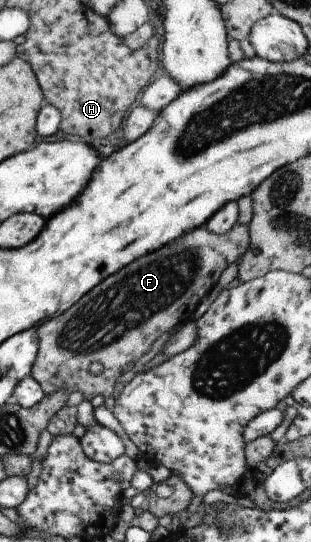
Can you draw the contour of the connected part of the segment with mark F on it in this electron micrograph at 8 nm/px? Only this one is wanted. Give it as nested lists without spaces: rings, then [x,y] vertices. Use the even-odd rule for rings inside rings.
[[[237,224],[222,235],[209,232],[203,226],[186,232],[153,254],[133,260],[133,264],[121,268],[117,274],[99,282],[69,310],[36,327],[39,346],[37,346],[37,358],[29,375],[41,385],[44,396],[49,396],[57,390],[67,390],[69,393],[79,390],[85,400],[91,400],[97,394],[108,397],[115,390],[115,380],[123,374],[123,370],[129,364],[148,354],[152,344],[161,334],[167,334],[175,326],[191,319],[199,300],[217,286],[229,264],[243,258],[249,243],[250,226],[247,224]],[[93,362],[99,362],[103,366],[103,372],[99,376],[89,372],[89,366]]]

